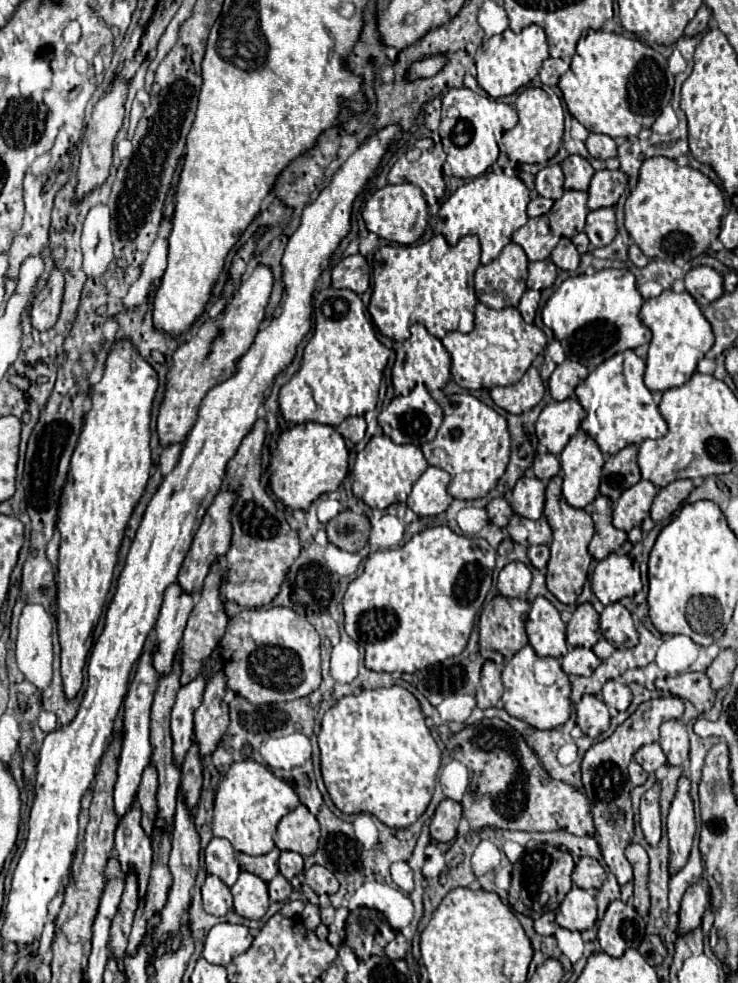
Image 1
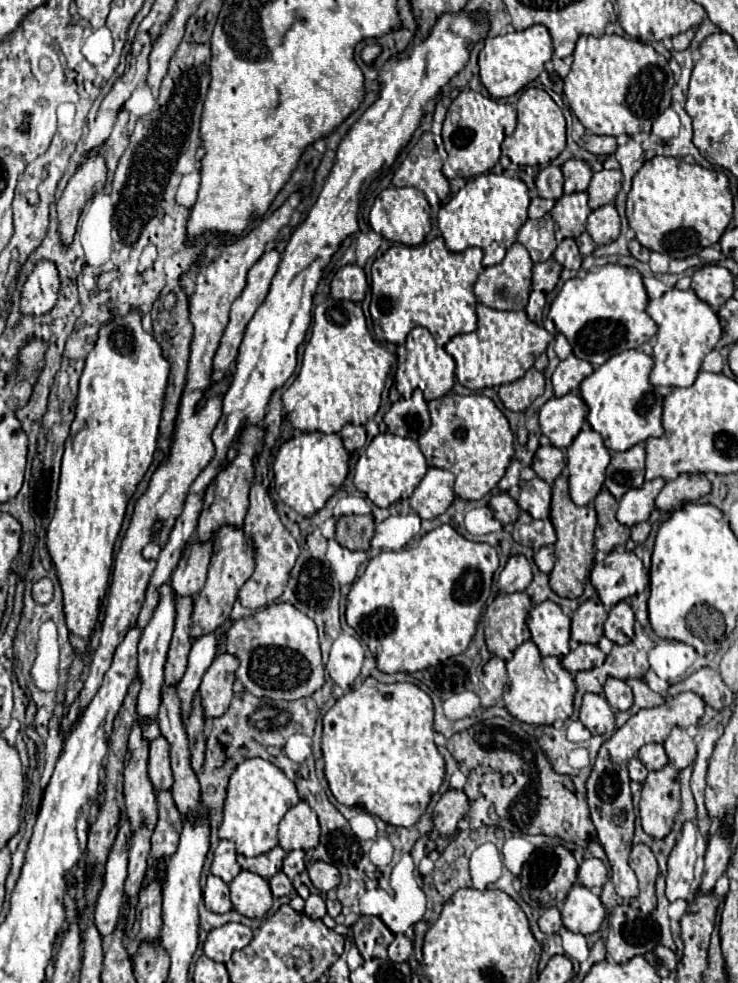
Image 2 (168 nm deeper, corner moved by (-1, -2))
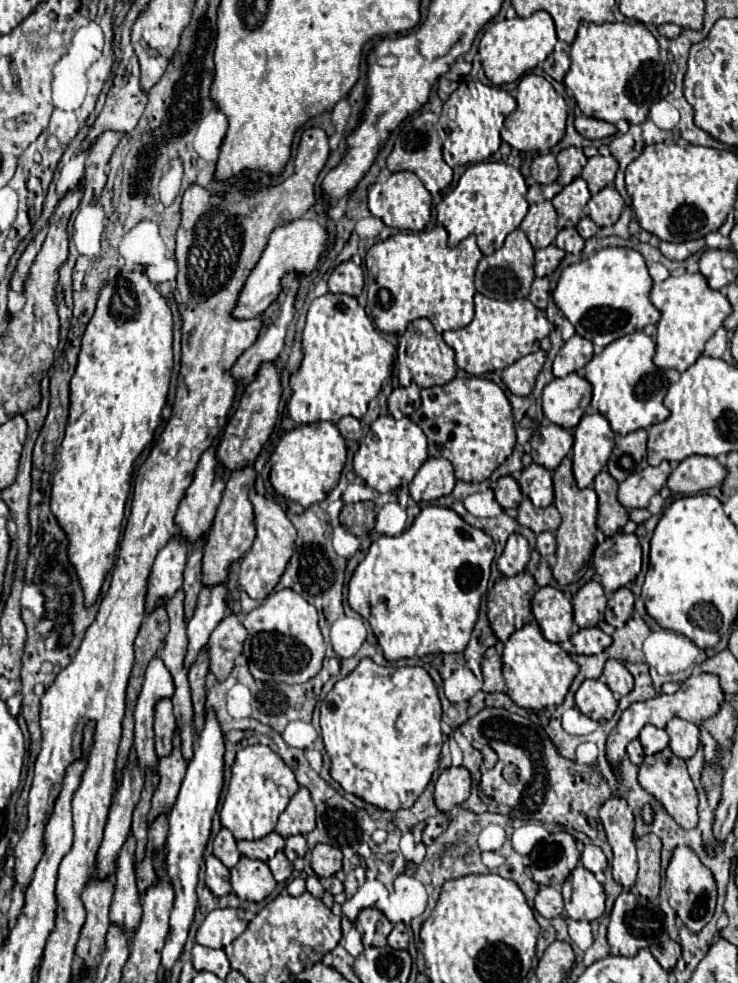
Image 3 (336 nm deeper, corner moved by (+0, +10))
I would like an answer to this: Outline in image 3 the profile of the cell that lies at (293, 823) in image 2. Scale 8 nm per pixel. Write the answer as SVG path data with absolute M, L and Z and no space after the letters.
M300 788L292 798L286 810L280 814L276 832L284 838L292 834L302 834L306 836L308 832L314 830L314 820L316 820L316 808L312 804L310 792L306 788Z

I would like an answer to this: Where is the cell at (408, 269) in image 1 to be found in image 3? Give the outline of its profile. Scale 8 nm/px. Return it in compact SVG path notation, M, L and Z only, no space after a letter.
M436 226L428 232L400 232L374 244L366 254L366 290L368 308L376 328L380 332L404 334L406 326L416 318L428 318L436 332L468 326L474 318L474 272L480 258L482 252L476 246L476 236L468 236L456 248L450 248L446 244L446 230L442 226Z

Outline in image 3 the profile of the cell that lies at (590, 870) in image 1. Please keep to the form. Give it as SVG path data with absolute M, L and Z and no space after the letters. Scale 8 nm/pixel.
M586 846L582 852L582 866L590 872L602 872L608 866L608 860L604 856L604 852L598 846Z

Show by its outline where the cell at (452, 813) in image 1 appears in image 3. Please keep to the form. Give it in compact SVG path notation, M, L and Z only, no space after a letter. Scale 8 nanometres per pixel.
M446 768L436 782L436 808L440 812L450 812L454 806L462 804L470 796L470 786L470 772L466 768Z

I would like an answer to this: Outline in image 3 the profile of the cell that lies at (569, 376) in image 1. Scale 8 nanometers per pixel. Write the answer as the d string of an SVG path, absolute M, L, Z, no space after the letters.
M574 334L562 348L560 352L556 354L554 358L554 366L552 366L552 372L556 378L566 378L568 374L572 372L578 372L582 370L594 356L594 346L590 340Z

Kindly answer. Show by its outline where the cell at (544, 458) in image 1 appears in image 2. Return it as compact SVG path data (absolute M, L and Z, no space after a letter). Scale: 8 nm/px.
M547 444L547 446L539 446L539 450L533 456L533 464L531 468L535 470L535 474L539 478L543 478L547 484L553 484L553 480L563 472L565 468L565 454L563 450Z

